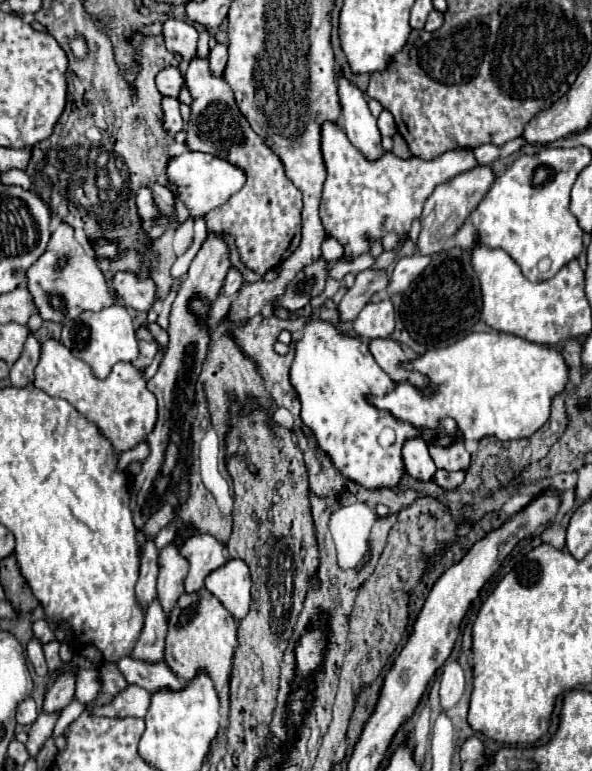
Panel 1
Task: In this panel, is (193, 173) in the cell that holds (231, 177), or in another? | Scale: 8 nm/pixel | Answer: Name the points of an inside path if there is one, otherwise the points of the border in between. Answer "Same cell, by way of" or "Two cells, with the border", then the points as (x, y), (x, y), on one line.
Same cell, by way of (204, 174)

